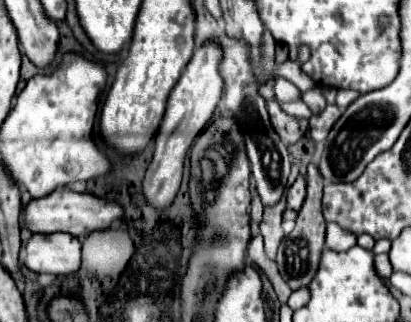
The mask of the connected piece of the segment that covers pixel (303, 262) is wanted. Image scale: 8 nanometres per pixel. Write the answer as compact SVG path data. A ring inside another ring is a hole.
M310 163L308 165L308 173L306 173L306 181L308 181L308 195L306 201L302 205L302 209L298 211L298 219L296 219L296 227L290 235L286 235L280 243L278 249L278 257L276 257L276 265L284 277L284 281L288 283L288 287L300 289L300 287L308 287L310 281L314 279L318 265L320 265L320 257L324 251L324 235L326 235L326 221L322 217L322 187L324 187L324 177L318 171L318 165Z

